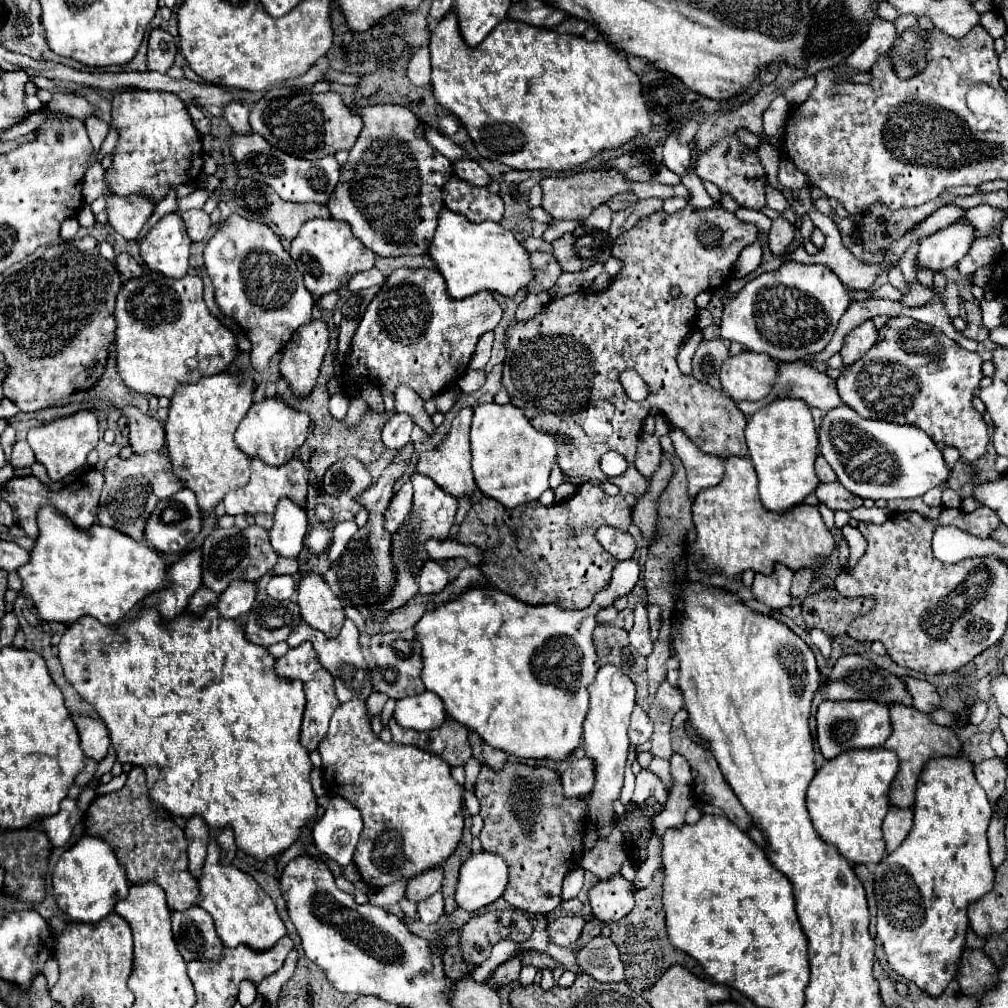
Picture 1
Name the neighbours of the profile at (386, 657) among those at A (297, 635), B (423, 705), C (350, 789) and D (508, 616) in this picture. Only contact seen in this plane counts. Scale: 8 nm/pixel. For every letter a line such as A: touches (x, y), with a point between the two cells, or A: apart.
A: touches (371, 678)
B: touches (411, 695)
C: apart
D: touches (421, 658)

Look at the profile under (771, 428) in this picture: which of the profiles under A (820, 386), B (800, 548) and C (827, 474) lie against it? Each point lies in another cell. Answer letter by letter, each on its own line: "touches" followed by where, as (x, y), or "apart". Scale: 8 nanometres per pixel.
A: touches (801, 400)
B: touches (759, 495)
C: touches (815, 469)

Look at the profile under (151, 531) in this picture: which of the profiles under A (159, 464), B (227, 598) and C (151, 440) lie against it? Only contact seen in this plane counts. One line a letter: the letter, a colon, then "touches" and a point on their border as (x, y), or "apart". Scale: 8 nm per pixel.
A: touches (155, 509)
B: apart
C: apart

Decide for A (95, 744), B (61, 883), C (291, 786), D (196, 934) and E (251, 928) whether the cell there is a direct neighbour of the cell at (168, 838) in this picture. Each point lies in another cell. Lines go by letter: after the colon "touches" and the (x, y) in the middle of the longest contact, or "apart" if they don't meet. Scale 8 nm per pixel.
A: apart
B: touches (114, 851)
C: touches (148, 792)
D: touches (184, 910)
E: touches (199, 890)

